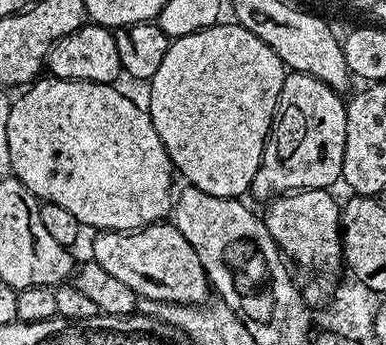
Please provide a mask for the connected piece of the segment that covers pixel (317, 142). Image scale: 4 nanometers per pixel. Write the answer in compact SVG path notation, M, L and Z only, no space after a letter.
M287 72L270 136L262 152L262 162L250 184L252 197L269 203L304 189L329 190L330 184L342 176L345 134L346 101L343 94L320 83L320 79L312 75Z

